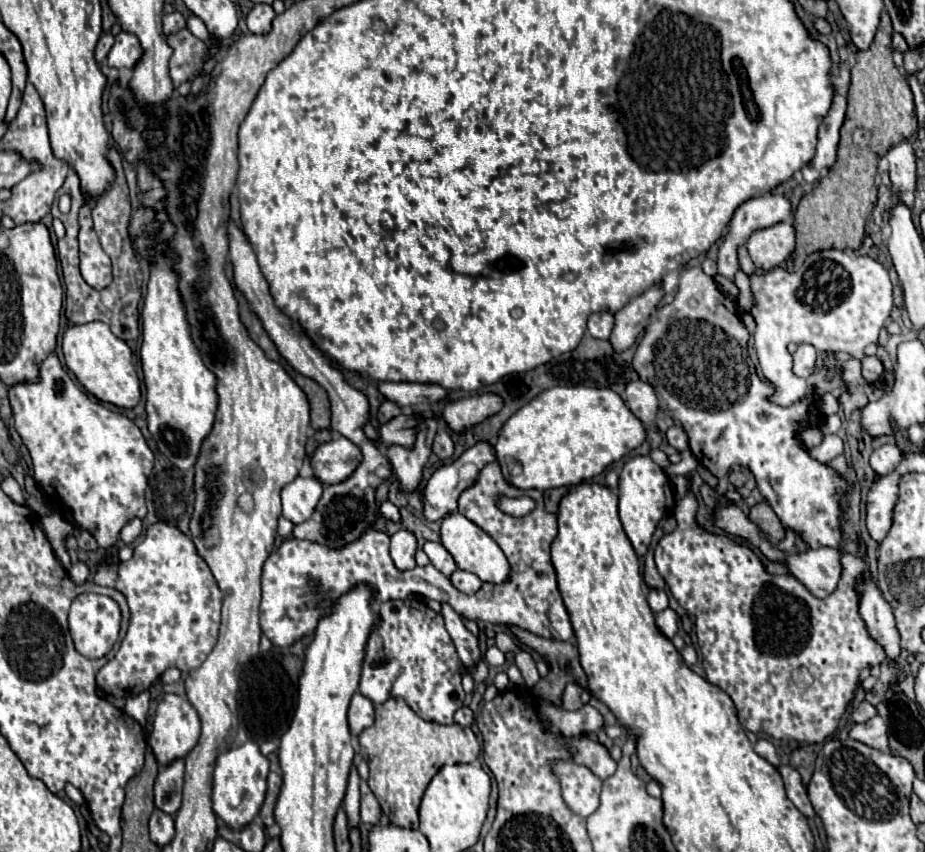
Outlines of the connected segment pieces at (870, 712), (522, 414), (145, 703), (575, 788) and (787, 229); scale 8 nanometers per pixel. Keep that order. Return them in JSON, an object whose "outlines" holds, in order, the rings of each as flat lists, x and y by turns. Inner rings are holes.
{"outlines":[[[862,701,860,705,856,705,852,709,852,713,850,713,850,717,852,717,854,723,864,723,864,721,868,721,874,715,876,715,876,709,870,703,866,703,866,701]],[[552,387,542,391,532,403,518,409,500,429,494,453,500,463,504,479,512,483,512,487,528,491,528,489,554,489,554,487,570,487,580,481,588,481,594,475,600,475,608,465,628,455,636,449,646,437,644,425,640,419,632,415,626,403,612,389,596,389,596,387]],[[148,690,138,695,134,695,134,697,128,697,126,699,124,712,135,719,141,726,145,727,147,724,150,700,151,697]],[[552,761,552,773,558,777,562,787,562,799,568,809,580,817,590,817,600,807,602,779,596,777,588,767,574,761]],[[776,223,754,231,746,241,746,247,758,269,774,269,794,251,794,227,790,223]]]}

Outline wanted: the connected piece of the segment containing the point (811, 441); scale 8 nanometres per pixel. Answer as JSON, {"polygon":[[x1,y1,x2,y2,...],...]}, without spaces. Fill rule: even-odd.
{"polygon":[[808,427,808,429,804,429,804,431,800,433,800,439,802,439,804,447,812,449,812,447,816,447,816,445,822,441,822,431,820,431,818,427]]}

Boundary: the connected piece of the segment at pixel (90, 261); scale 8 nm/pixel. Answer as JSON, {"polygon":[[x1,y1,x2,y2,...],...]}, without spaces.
{"polygon":[[82,207,80,211,80,271,86,283,94,289,104,289,112,281,110,259,102,251,98,237,92,229,88,207]]}

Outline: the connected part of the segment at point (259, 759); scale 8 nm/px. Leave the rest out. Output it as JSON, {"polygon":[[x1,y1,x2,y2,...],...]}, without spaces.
{"polygon":[[246,741,238,747,232,747,218,755,214,777,212,777,212,801,214,813,224,819,234,831,248,825,260,811,266,795,266,777,270,771,270,761,260,753,260,747,254,741]]}

